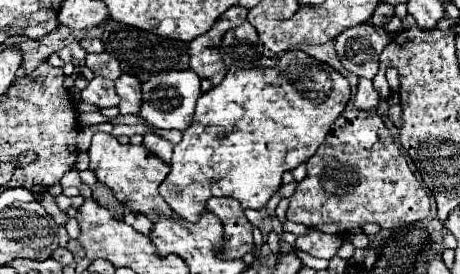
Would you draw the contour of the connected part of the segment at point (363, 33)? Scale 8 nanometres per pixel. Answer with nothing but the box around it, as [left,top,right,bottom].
[333,23,391,79]

